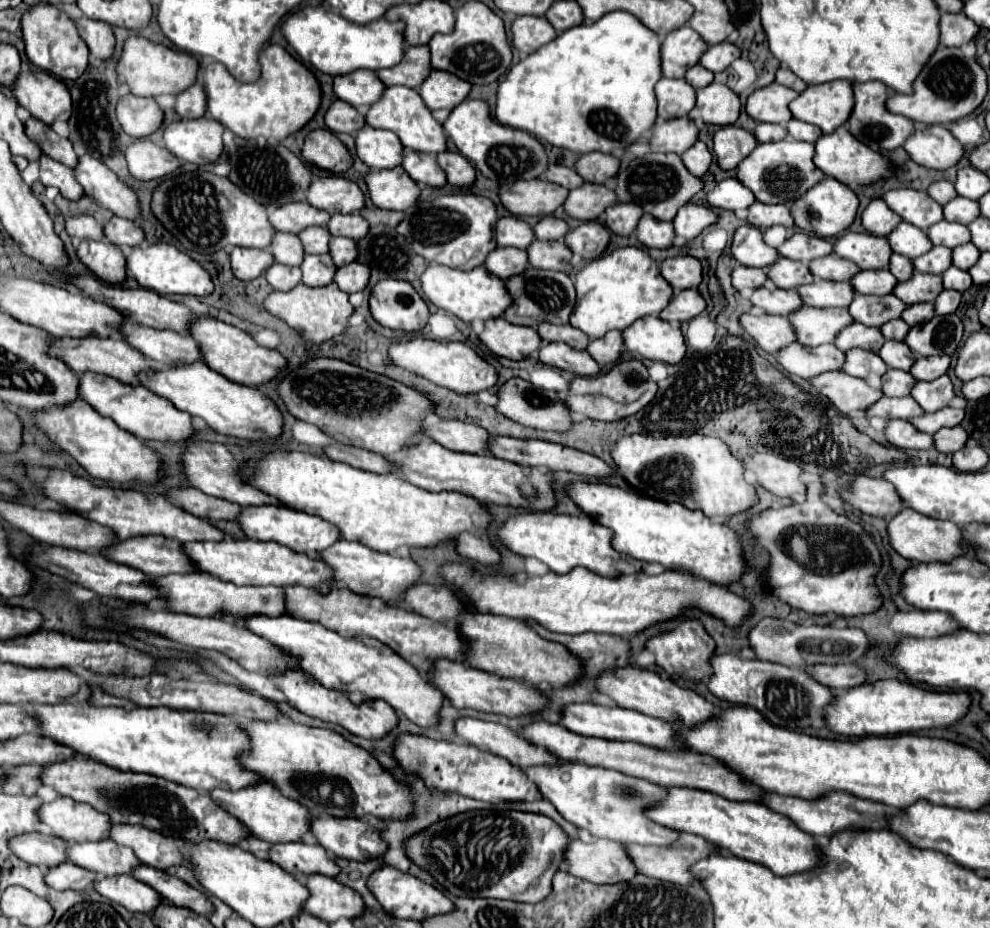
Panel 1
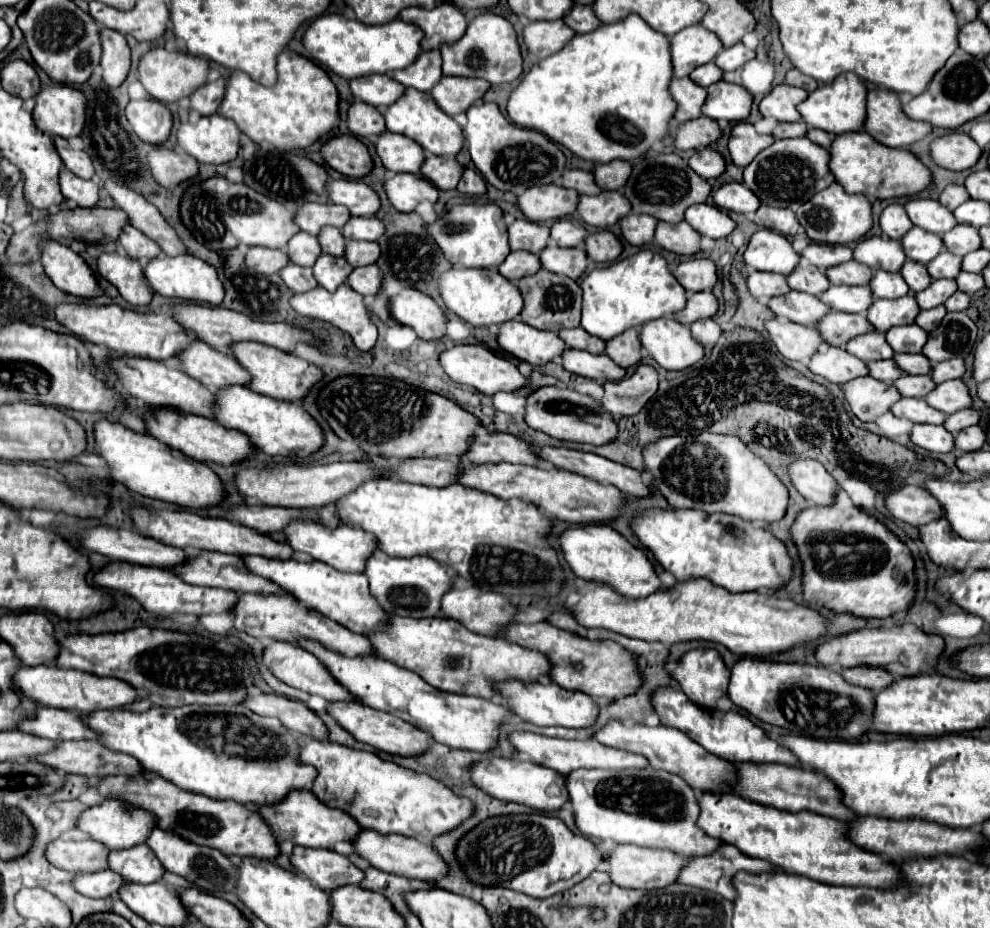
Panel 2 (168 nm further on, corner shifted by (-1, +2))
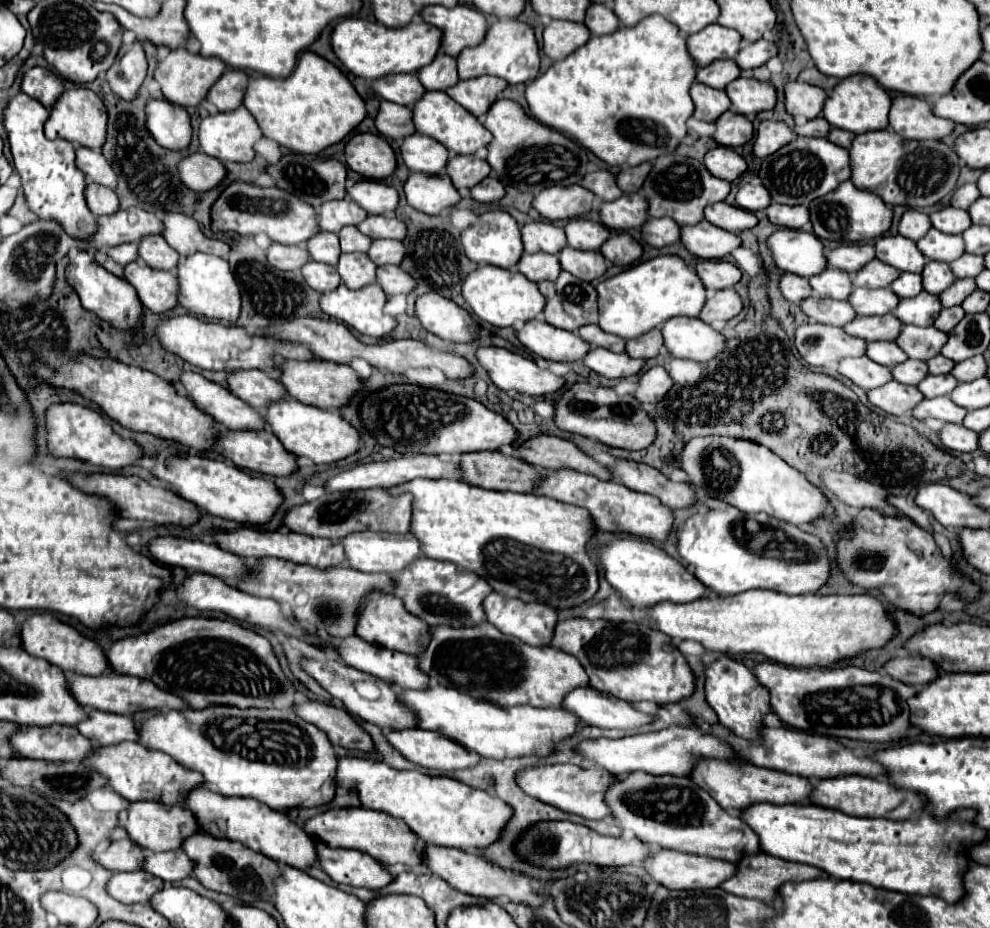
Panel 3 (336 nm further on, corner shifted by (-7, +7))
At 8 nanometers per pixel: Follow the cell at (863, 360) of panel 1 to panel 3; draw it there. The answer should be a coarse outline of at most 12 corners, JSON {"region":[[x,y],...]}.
{"region":[[908,359],[892,369],[898,383],[918,385],[928,375],[928,365]]}

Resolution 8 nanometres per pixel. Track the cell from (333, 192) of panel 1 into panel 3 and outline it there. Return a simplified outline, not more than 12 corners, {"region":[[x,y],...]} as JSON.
{"region":[[372,179],[348,195],[372,215],[394,213],[396,189]]}

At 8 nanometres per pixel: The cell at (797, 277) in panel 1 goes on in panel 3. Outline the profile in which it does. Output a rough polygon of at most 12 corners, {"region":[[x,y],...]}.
{"region":[[828,267],[810,287],[822,298],[848,301],[852,279]]}

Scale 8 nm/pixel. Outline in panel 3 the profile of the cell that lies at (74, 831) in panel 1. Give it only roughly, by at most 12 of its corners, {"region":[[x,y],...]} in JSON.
{"region":[[136,801],[122,825],[148,851],[180,849],[200,833],[180,805]]}

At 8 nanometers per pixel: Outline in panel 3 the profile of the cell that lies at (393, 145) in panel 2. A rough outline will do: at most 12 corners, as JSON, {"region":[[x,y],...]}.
{"region":[[420,133],[406,137],[400,153],[410,171],[438,175],[448,149]]}

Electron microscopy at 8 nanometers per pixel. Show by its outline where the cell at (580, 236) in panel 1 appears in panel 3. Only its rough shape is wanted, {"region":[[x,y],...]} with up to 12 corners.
{"region":[[614,233],[602,255],[614,265],[634,265],[642,245],[628,233]]}

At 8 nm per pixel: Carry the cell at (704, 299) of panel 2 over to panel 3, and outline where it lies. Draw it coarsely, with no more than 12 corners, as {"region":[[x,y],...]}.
{"region":[[722,289],[700,313],[700,319],[730,321],[744,303],[734,289]]}

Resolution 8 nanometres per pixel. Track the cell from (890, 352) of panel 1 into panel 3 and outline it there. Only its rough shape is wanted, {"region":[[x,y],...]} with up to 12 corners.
{"region":[[936,355],[928,361],[930,375],[946,375],[954,361]]}

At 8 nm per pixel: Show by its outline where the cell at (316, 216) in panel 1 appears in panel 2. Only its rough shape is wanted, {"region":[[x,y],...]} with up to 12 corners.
{"region":[[306,202],[294,224],[316,236],[322,226],[342,228],[342,206]]}

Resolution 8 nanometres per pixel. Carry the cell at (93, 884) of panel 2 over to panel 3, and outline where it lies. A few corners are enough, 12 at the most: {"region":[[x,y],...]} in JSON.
{"region":[[146,871],[114,873],[108,893],[126,903],[146,903],[164,881]]}

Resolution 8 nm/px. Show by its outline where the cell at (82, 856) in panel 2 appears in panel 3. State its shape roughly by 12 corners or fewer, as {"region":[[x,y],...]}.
{"region":[[114,839],[94,859],[112,871],[140,871],[144,849]]}

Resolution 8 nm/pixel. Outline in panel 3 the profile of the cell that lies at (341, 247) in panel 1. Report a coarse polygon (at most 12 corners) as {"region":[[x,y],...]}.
{"region":[[376,239],[368,257],[376,265],[400,265],[402,241]]}

